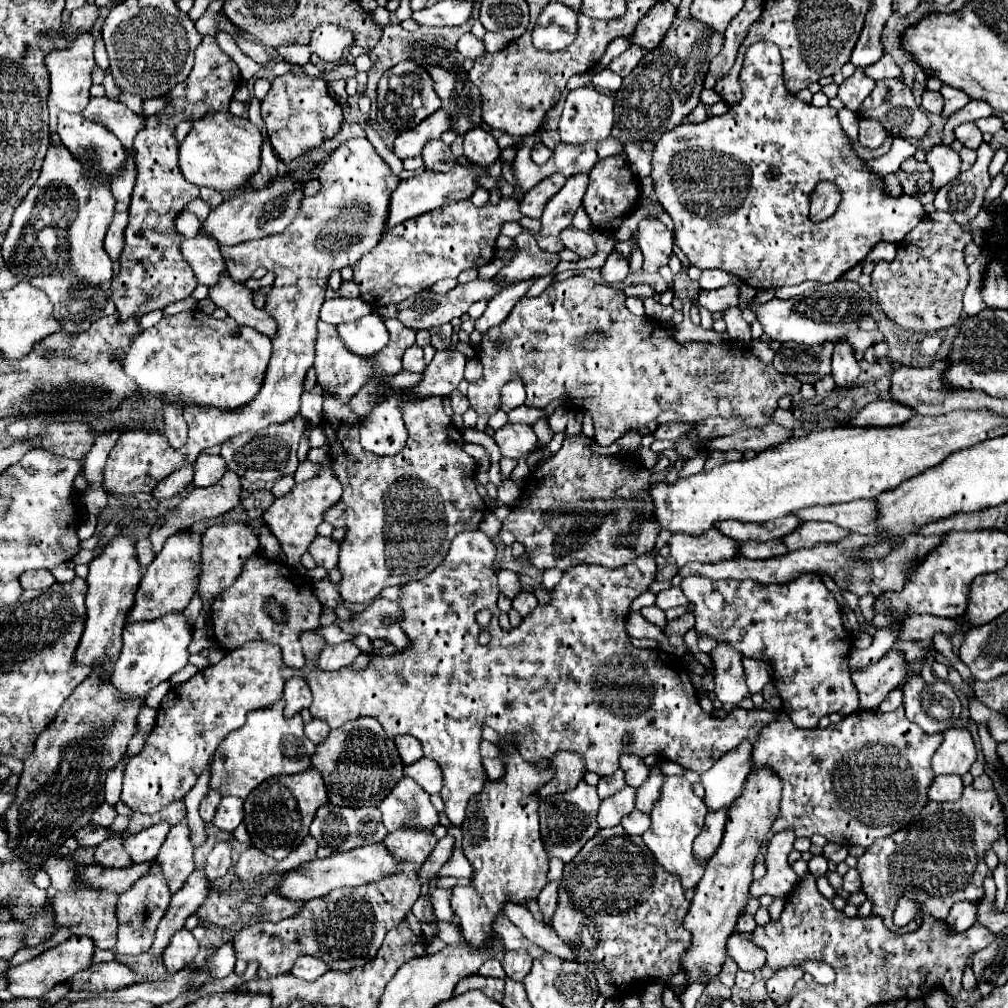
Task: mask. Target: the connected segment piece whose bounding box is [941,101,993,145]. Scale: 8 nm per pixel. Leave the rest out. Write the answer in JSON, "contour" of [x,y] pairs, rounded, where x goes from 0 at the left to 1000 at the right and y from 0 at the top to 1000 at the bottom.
{"contour":[[[961,100],[953,110],[949,110],[949,114],[945,114],[938,126],[936,126],[936,136],[934,136],[934,142],[936,144],[943,144],[947,138],[938,138],[938,132],[945,132],[945,128],[953,122],[959,122],[959,120],[969,120],[973,116],[981,116],[985,112],[983,104],[979,100]]]}

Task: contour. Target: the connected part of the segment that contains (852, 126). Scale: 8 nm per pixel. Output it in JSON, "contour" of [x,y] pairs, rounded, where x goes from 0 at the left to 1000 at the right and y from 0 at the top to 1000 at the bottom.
{"contour":[[[834,108],[832,110],[832,118],[834,118],[834,124],[836,124],[836,130],[840,132],[842,138],[850,138],[850,112],[842,110],[842,108]]]}

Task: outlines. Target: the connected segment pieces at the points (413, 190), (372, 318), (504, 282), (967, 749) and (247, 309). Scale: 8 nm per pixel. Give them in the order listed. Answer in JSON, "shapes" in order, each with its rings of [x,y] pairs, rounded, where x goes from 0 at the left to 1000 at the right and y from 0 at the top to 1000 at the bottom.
{"shapes":[[[[451,164],[447,170],[443,172],[430,172],[430,170],[422,170],[410,178],[398,180],[394,184],[394,188],[388,193],[386,199],[386,211],[384,211],[384,225],[382,229],[386,229],[388,225],[392,225],[394,221],[400,221],[404,217],[410,217],[414,213],[420,213],[424,209],[430,209],[434,205],[439,205],[441,201],[449,201],[453,197],[465,197],[465,193],[473,188],[471,176],[473,174],[483,174],[483,168],[467,164],[467,166],[459,166],[459,164]]],[[[364,313],[356,318],[336,322],[336,332],[346,342],[346,346],[356,354],[366,354],[378,348],[382,340],[386,340],[386,330],[380,320],[380,316],[374,316],[374,313]]],[[[517,231],[511,241],[513,241],[513,251],[511,255],[489,275],[489,279],[493,279],[497,285],[505,285],[509,281],[521,279],[527,273],[547,273],[549,267],[555,261],[555,253],[553,251],[543,251],[539,247],[533,245],[531,239],[523,239],[525,233]]],[[[939,723],[936,731],[934,741],[926,749],[928,769],[957,769],[969,753],[963,727],[959,723]]],[[[227,273],[215,281],[215,285],[209,285],[207,295],[211,301],[225,309],[227,314],[231,314],[237,322],[245,322],[267,336],[273,336],[275,332],[275,318],[265,311],[251,305],[251,289],[243,283],[231,279]]]]}

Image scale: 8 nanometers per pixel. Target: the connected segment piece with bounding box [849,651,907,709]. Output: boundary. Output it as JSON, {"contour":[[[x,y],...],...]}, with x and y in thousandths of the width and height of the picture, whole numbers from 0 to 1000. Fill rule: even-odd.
{"contour":[[[882,646],[870,658],[842,664],[846,680],[852,686],[854,703],[870,703],[880,688],[900,672],[900,656],[894,646]]]}

